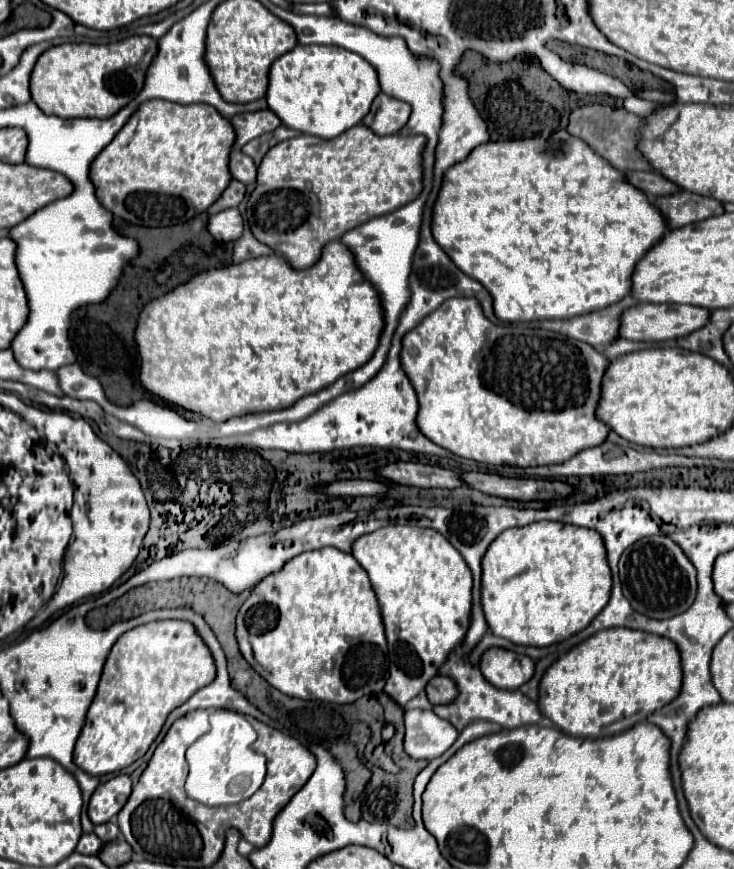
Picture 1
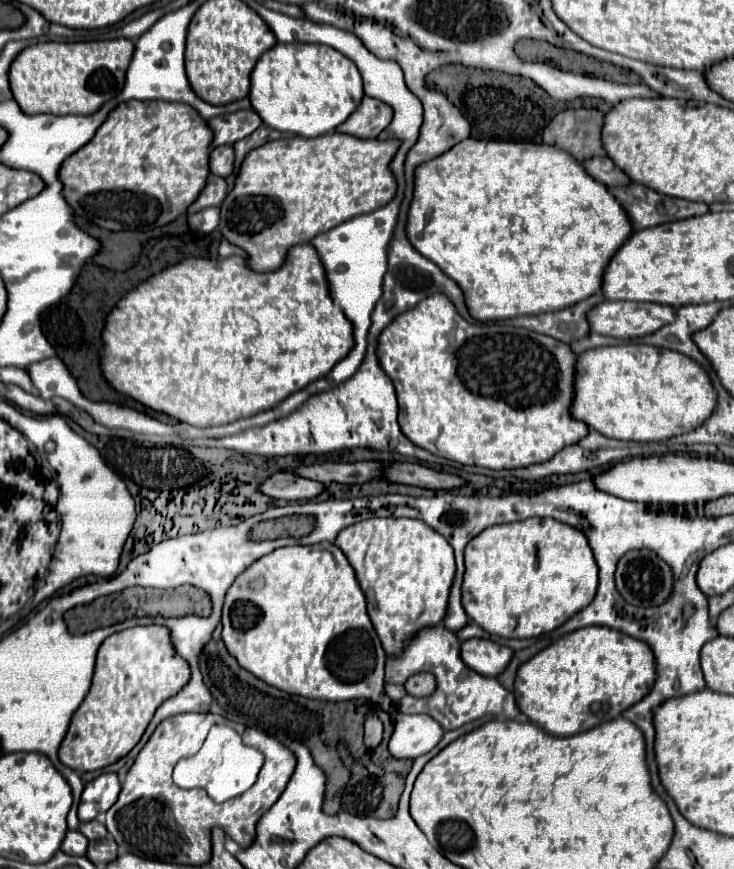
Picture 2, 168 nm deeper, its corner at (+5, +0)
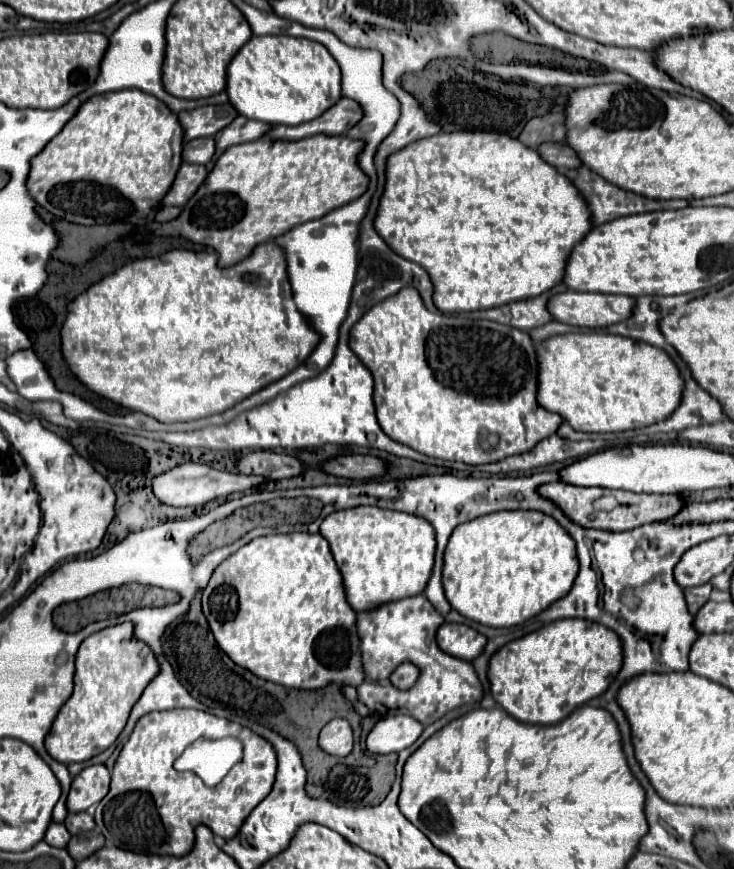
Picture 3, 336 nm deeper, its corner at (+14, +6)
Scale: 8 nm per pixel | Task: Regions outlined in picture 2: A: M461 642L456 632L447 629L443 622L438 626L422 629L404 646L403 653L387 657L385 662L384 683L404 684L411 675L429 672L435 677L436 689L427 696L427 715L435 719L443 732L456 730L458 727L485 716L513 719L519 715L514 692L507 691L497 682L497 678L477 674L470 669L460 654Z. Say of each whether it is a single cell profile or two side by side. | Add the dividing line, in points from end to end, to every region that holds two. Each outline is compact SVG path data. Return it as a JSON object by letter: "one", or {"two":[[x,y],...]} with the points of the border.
{"A":"one"}

